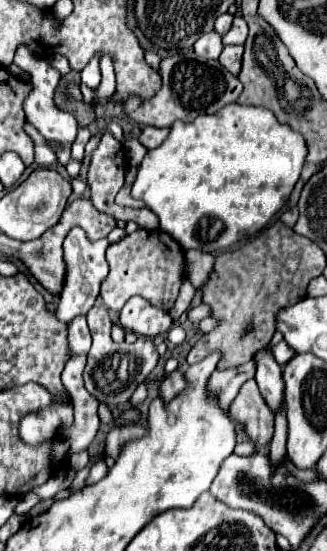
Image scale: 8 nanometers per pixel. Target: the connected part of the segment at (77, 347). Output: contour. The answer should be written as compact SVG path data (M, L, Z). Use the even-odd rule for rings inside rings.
M77 318L75 322L71 322L69 334L67 334L67 342L69 342L69 356L71 358L89 352L89 348L91 348L91 334L89 334L85 318Z

